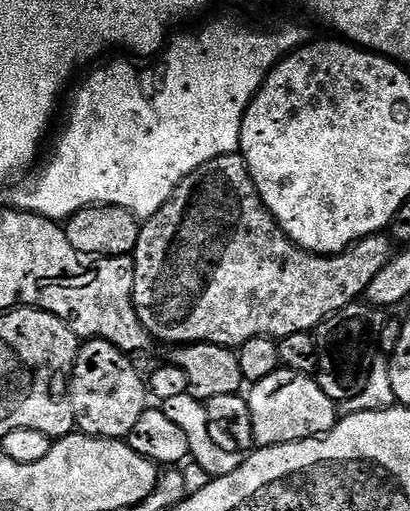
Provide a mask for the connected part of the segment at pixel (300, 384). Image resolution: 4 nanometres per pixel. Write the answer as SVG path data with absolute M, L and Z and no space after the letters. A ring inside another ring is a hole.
M279 369L249 388L252 433L258 447L299 443L327 435L340 416L333 399L320 389L317 378Z

